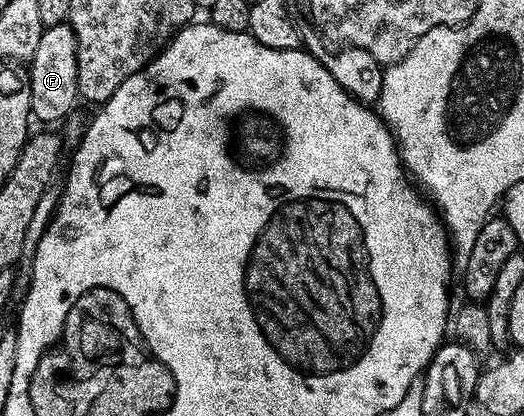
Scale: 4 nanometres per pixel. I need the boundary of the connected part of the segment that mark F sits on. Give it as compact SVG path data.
M65 23L47 26L42 39L38 39L38 47L34 50L31 61L27 62L26 68L30 79L32 117L40 121L63 122L80 97L76 66L76 36L71 25Z

